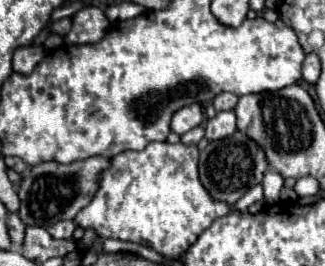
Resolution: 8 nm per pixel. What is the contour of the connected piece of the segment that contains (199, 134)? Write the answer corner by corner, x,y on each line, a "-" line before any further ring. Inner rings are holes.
198,125
198,127
194,127
194,129
190,129
190,131
186,131
182,135
182,143
186,143
186,145
198,145
202,137
204,137
204,129

